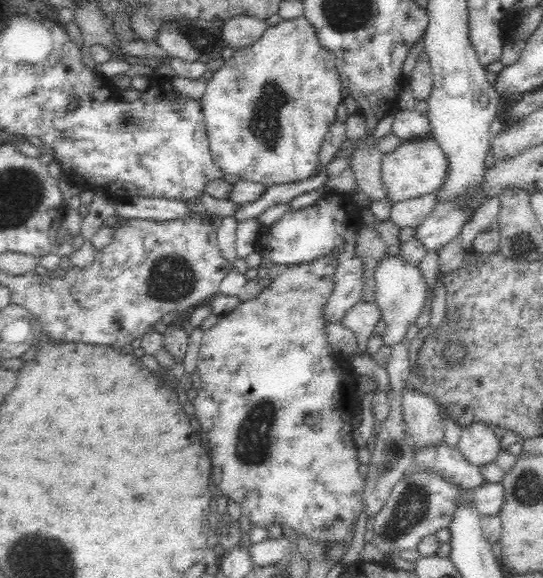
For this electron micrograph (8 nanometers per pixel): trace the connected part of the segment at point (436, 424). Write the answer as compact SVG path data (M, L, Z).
M403 389L401 403L406 433L414 447L427 449L439 445L445 433L438 403L414 389Z

